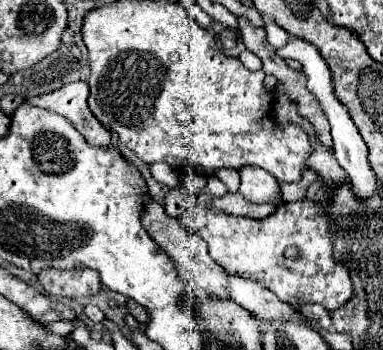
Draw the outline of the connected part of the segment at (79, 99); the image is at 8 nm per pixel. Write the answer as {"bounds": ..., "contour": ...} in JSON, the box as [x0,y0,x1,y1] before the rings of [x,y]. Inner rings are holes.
{"bounds":[26,82,112,148],"contour":[[[72,82],[54,92],[26,98],[26,102],[32,106],[40,106],[50,112],[56,112],[56,114],[64,116],[66,120],[70,120],[72,126],[78,128],[80,134],[84,134],[88,144],[92,144],[96,148],[110,148],[112,146],[110,130],[106,130],[94,118],[94,114],[90,112],[90,108],[86,104],[86,98],[88,98],[88,84]]]}

